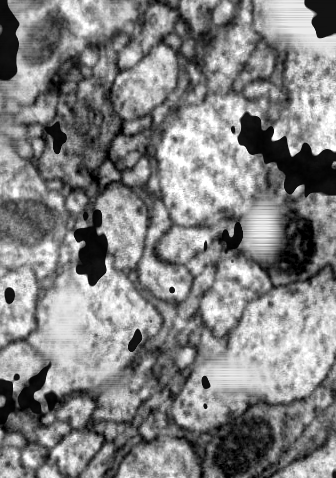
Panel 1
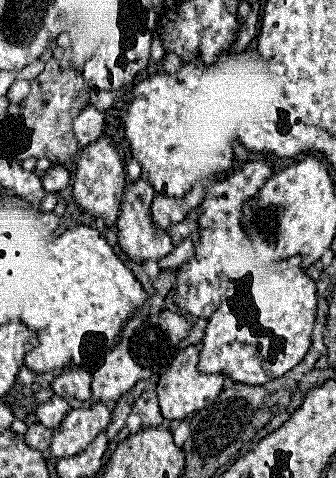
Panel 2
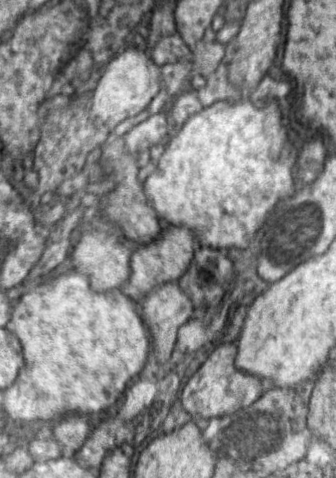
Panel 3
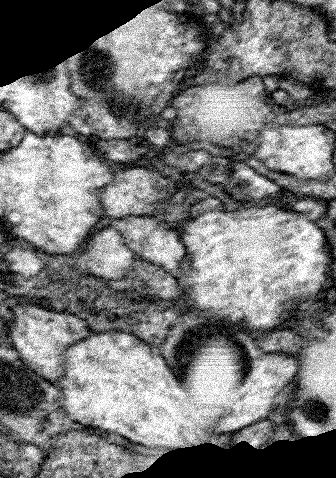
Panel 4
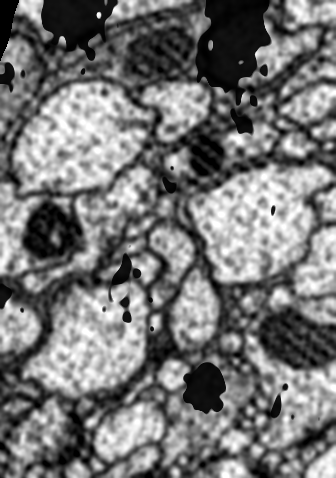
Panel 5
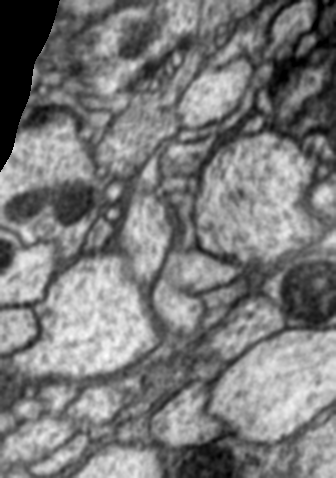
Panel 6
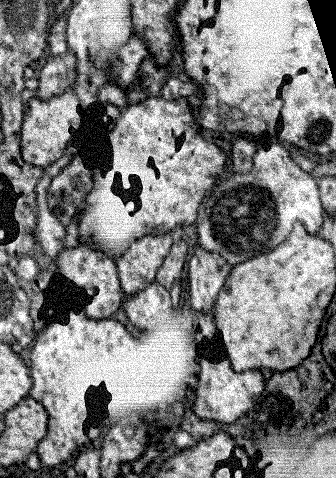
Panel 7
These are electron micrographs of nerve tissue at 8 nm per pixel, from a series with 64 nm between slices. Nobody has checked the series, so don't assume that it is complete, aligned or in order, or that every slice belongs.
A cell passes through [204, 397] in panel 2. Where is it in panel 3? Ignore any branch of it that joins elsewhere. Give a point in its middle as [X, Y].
[216, 387]

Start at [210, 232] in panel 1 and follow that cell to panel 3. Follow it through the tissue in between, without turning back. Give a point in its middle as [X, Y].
[167, 261]

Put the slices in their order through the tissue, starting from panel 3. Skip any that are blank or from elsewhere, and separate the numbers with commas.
3, 4, 7, 6, 1, 5, 2

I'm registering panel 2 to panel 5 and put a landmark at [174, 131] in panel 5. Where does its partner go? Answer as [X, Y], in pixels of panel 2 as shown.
[185, 359]

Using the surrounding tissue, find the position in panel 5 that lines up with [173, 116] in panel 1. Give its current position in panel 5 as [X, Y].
[115, 390]

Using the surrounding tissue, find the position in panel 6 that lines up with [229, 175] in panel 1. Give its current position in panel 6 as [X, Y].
[266, 217]

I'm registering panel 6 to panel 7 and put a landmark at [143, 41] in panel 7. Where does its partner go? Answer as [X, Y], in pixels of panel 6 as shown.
[325, 77]

